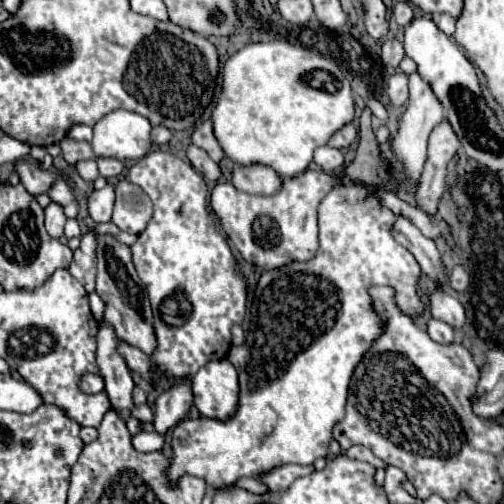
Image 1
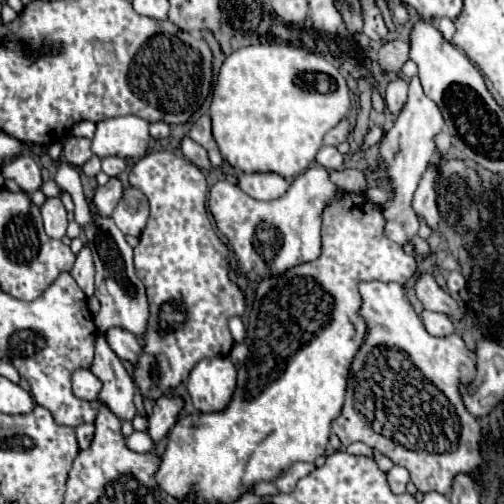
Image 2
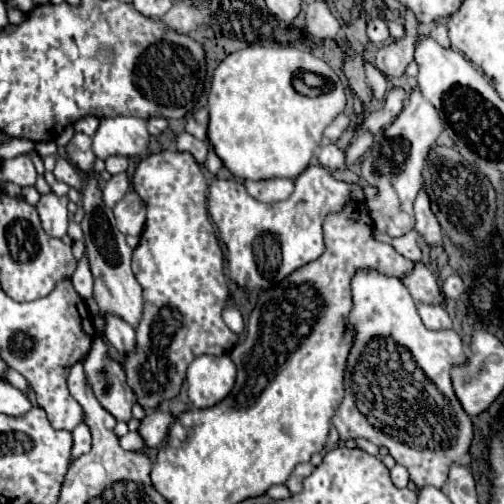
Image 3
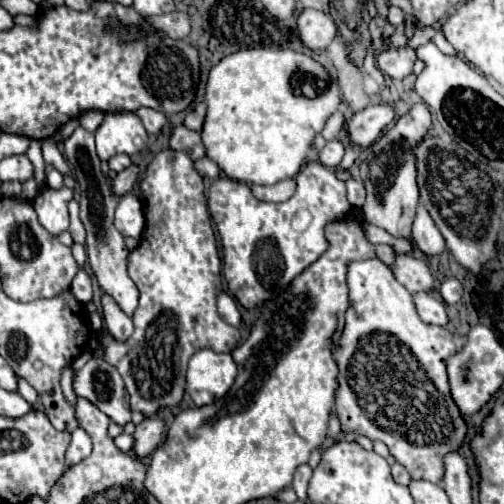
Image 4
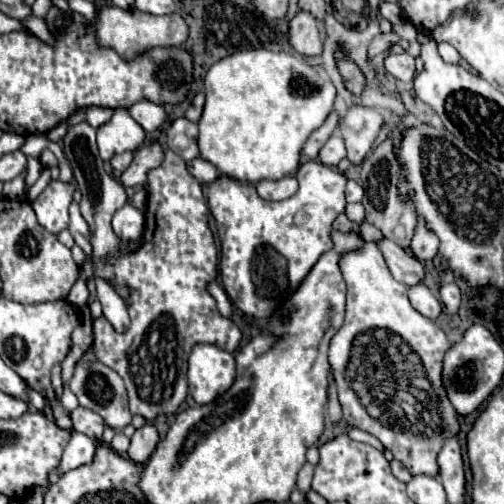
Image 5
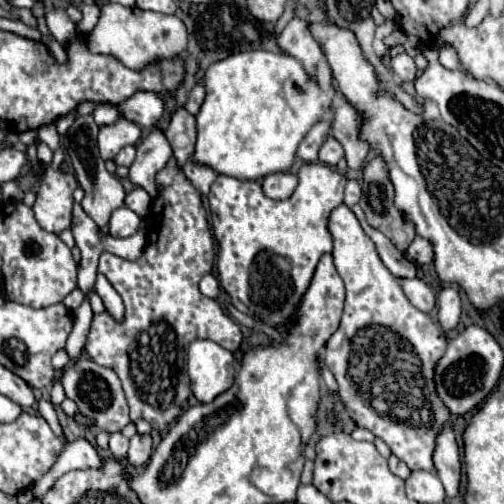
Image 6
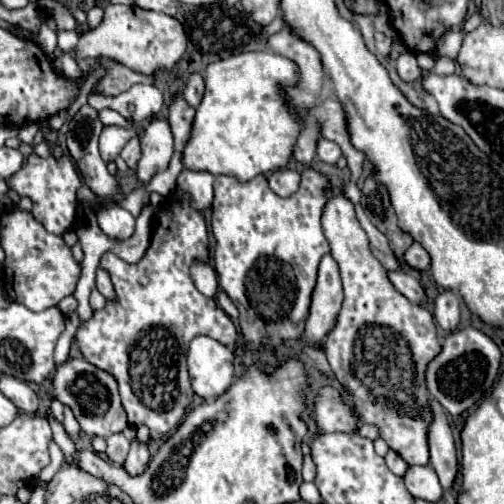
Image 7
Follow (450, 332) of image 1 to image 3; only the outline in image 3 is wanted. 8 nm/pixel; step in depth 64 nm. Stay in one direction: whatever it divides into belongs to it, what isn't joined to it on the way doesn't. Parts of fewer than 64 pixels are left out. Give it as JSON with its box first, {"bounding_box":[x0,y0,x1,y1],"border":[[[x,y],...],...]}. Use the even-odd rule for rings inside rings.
{"bounding_box":[418,304,452,330],"border":[[[418,304],[418,314],[424,322],[426,328],[430,330],[448,330],[452,328],[452,320],[446,314],[442,306],[428,306],[428,304]]]}

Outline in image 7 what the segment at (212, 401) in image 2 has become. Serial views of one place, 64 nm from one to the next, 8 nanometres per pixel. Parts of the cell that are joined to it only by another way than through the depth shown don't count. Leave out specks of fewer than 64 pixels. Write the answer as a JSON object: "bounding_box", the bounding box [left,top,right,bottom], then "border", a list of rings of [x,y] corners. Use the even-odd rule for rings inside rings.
{"bounding_box":[188,336,234,400],"border":[[[198,336],[188,348],[188,370],[192,390],[208,400],[224,394],[234,378],[234,354],[210,336]]]}

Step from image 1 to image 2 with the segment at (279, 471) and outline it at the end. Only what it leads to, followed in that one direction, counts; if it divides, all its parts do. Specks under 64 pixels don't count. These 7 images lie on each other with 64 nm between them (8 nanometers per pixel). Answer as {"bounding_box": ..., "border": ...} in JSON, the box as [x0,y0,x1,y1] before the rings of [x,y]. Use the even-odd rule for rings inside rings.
{"bounding_box":[272,462,314,492],"border":[[[296,462],[296,464],[292,464],[288,470],[284,470],[272,484],[278,488],[278,492],[292,492],[294,486],[296,486],[296,482],[298,482],[302,476],[310,474],[312,470],[314,470],[314,464]]]}

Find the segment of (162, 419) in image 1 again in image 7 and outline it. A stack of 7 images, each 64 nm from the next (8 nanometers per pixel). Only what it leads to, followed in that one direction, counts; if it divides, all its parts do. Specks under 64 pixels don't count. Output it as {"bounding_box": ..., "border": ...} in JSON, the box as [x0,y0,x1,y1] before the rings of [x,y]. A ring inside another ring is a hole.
{"bounding_box":[124,440,150,476],"border":[[[132,440],[132,446],[130,446],[130,452],[128,452],[128,458],[124,462],[124,468],[128,474],[136,476],[136,474],[142,474],[146,470],[150,462],[150,452],[148,452],[148,444],[144,442],[138,442],[138,440]]]}

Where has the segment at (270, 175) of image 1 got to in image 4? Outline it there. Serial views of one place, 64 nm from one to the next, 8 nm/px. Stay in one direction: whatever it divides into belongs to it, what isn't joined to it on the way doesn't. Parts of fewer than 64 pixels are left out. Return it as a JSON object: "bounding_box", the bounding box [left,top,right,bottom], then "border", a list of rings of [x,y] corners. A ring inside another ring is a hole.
{"bounding_box":[250,178,296,202],"border":[[[286,178],[286,180],[280,180],[276,184],[270,184],[270,186],[252,184],[250,190],[252,190],[252,194],[258,200],[264,200],[264,202],[284,202],[284,200],[288,200],[296,192],[296,182],[292,178]]]}

